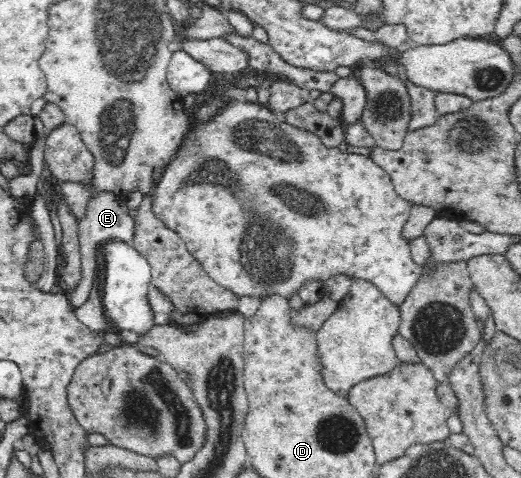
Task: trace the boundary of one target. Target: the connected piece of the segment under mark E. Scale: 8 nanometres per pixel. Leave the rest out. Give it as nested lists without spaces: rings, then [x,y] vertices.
[[[96,192],[86,206],[86,216],[79,219],[77,224],[80,237],[80,251],[81,251],[81,279],[75,286],[75,289],[69,291],[67,297],[72,306],[77,309],[82,306],[90,296],[92,286],[94,285],[94,272],[98,264],[96,263],[96,252],[106,242],[113,240],[126,241],[129,244],[134,240],[135,218],[128,215],[129,208],[120,197],[112,192]]]

